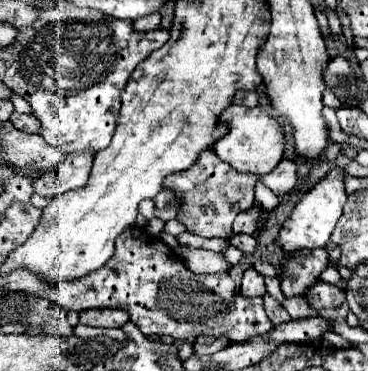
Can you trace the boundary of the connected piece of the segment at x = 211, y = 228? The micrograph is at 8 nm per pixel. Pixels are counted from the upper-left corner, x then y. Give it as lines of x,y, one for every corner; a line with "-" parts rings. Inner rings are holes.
208,147
200,153
198,161
190,169
170,175
164,181
164,187
184,197
184,209
180,209
180,213
176,215
178,223
186,225
190,233
196,233
200,237
226,239
232,235
232,221
236,219
236,215
254,205
256,181
258,177
252,177
248,173
236,173
236,169
222,163
216,153
212,153
212,147

